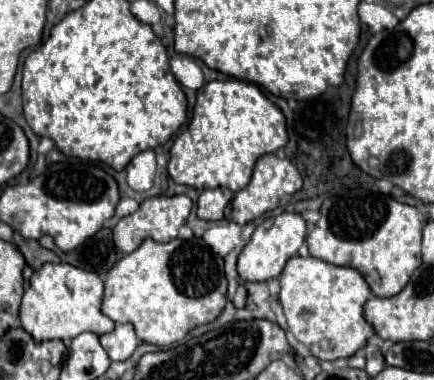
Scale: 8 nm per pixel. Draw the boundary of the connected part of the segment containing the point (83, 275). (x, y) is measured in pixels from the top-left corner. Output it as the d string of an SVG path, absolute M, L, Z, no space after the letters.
M44 264L30 278L30 288L22 296L20 322L22 328L32 334L34 340L72 340L82 332L94 332L98 336L112 332L114 322L100 312L104 282L96 272L76 268L72 264Z

